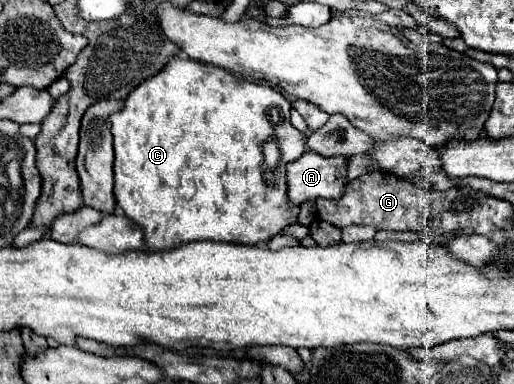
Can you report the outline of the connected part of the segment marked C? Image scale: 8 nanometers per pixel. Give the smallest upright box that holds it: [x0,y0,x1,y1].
[111,58,307,250]

